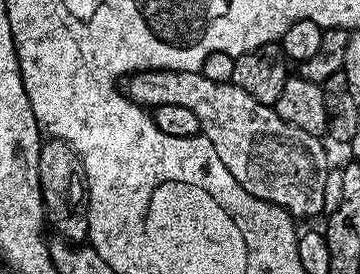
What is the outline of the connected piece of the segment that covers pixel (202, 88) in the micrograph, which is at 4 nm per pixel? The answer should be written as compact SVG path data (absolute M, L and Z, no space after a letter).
M149 69L145 73L135 73L128 78L128 100L142 107L170 105L171 107L187 107L199 119L200 136L205 137L215 147L219 159L223 159L223 167L231 171L247 192L263 199L267 203L286 209L290 217L317 217L325 213L324 195L326 180L331 168L329 157L325 154L326 142L318 134L308 133L287 123L271 105L259 103L247 91L243 91L232 81L215 83L215 79L207 79L200 71L171 71L170 69Z

